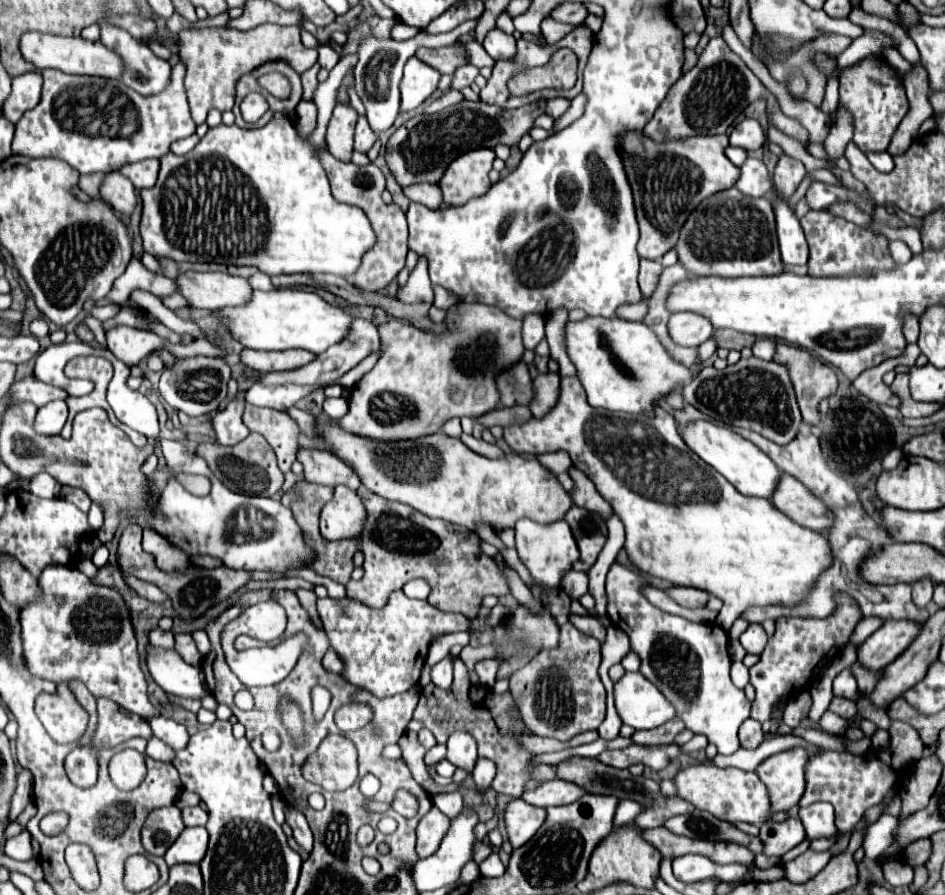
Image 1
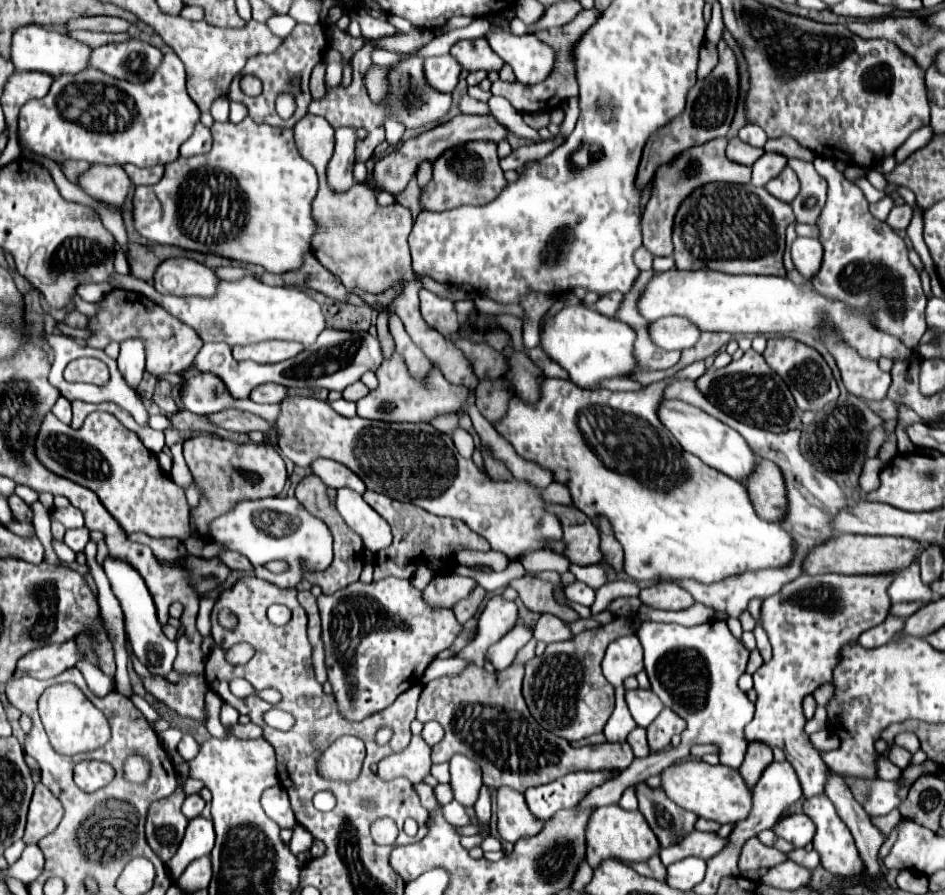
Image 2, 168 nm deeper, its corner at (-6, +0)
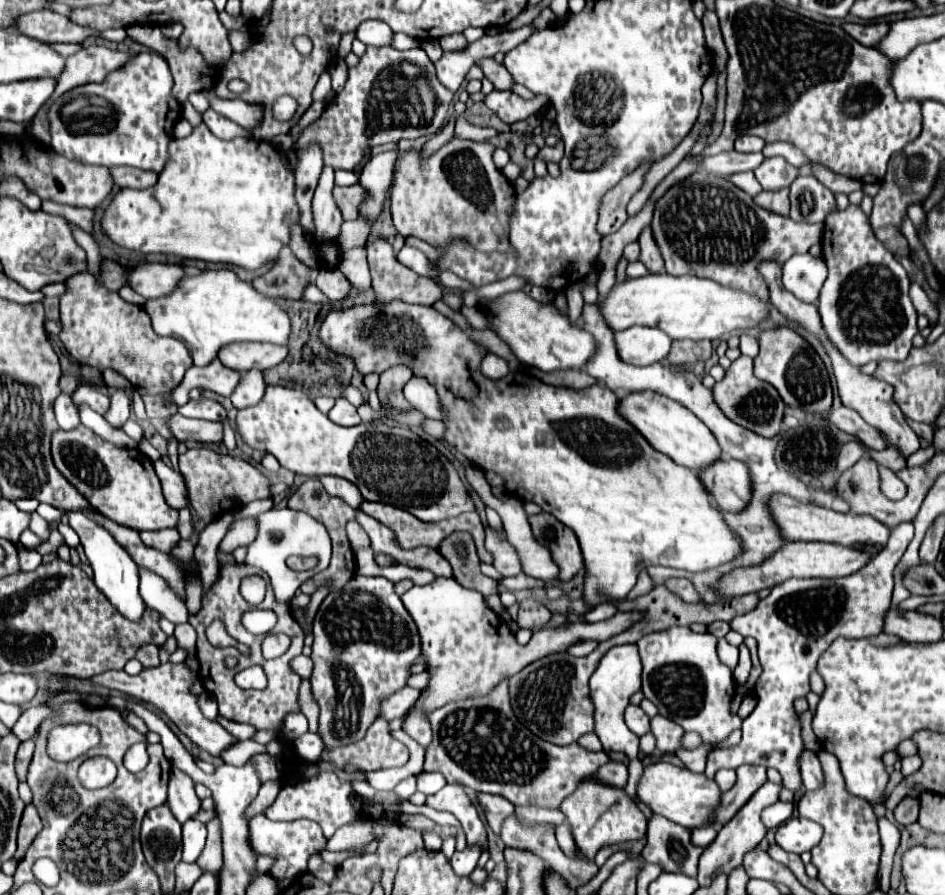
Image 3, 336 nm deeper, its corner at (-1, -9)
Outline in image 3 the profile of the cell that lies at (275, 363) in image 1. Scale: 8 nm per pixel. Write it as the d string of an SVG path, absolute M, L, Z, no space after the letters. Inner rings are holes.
M230 343L230 347L222 347L218 351L218 359L234 369L234 371L250 371L250 369L270 369L284 361L288 349L272 343Z

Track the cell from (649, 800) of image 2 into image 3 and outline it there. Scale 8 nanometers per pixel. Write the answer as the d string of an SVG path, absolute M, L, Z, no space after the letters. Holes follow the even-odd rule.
M652 815L648 821L648 843L642 855L648 863L660 865L662 871L696 877L698 857L702 851L702 847L692 845L686 827L680 827L660 815Z

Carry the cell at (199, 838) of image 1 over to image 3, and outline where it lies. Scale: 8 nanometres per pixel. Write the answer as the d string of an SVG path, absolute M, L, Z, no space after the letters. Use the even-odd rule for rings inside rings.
M188 819L182 825L182 843L184 843L182 861L194 863L200 857L204 843L206 843L206 825L196 819Z

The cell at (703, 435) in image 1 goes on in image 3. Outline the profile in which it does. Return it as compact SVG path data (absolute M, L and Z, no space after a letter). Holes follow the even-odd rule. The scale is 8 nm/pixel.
M634 391L620 399L618 403L618 415L622 415L632 427L636 427L644 439L664 455L668 455L678 465L684 465L692 471L700 471L708 463L714 463L720 459L720 447L710 435L710 429L686 407L672 401L670 397L664 397L654 391Z

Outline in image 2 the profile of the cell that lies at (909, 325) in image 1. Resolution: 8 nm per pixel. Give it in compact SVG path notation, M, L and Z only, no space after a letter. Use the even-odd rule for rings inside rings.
M817 156L813 164L815 170L827 180L829 196L821 216L817 218L819 242L823 244L823 262L819 272L809 282L815 290L821 290L819 294L827 294L827 298L839 298L849 306L867 310L875 316L875 326L879 326L879 330L895 334L905 346L915 350L927 330L927 296L921 288L919 272L907 258L903 238L889 228L889 224L871 216L869 202L863 192L835 168L833 158Z

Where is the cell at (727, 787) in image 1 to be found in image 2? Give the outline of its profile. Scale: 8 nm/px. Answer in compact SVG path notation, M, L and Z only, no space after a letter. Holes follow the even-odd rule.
M701 760L679 762L661 772L661 786L667 790L667 796L681 808L695 812L701 818L715 820L719 824L737 824L745 820L753 808L753 790L745 784L739 770L717 764L711 766Z

